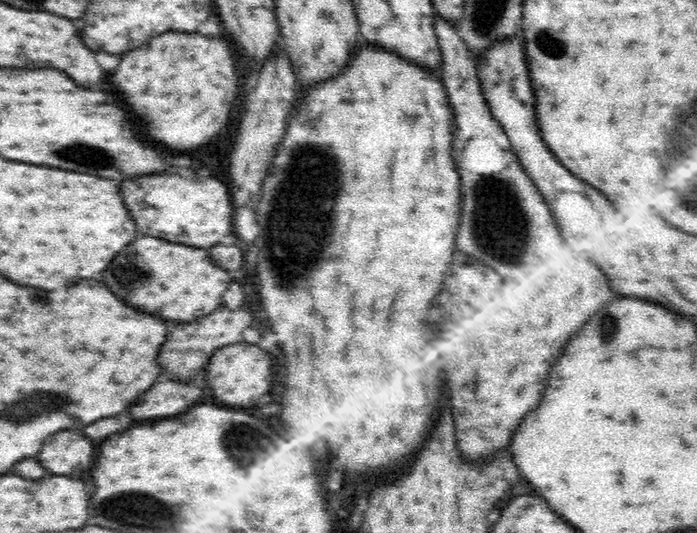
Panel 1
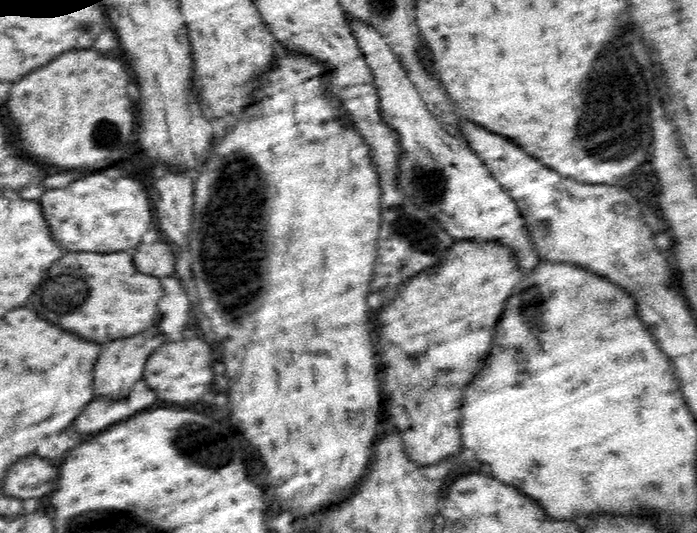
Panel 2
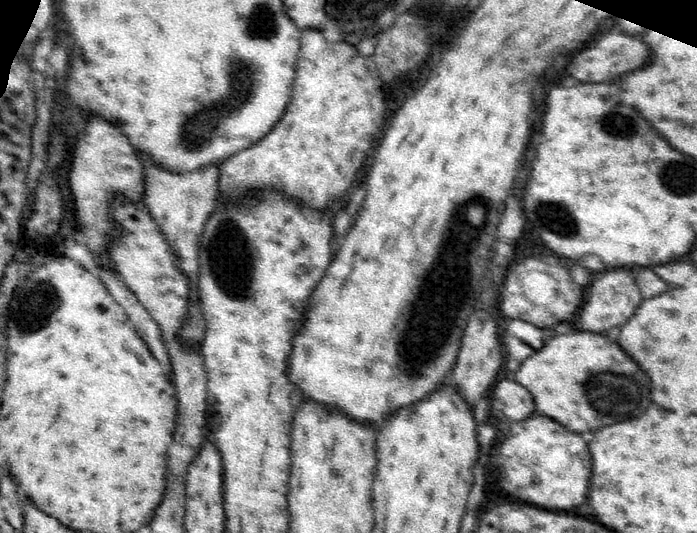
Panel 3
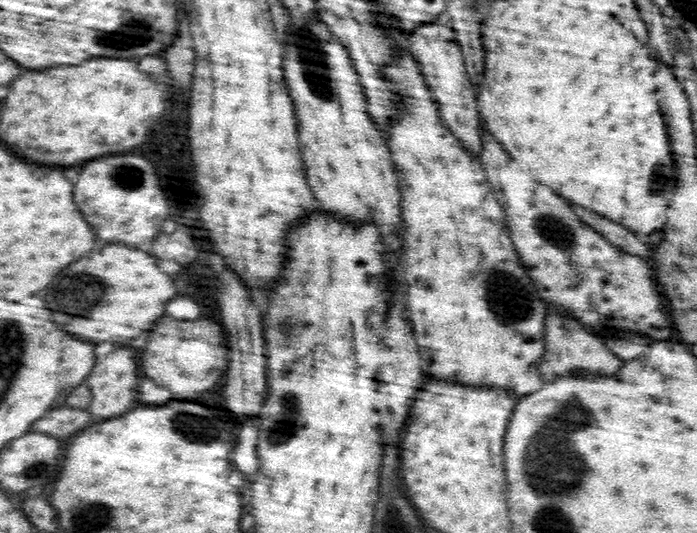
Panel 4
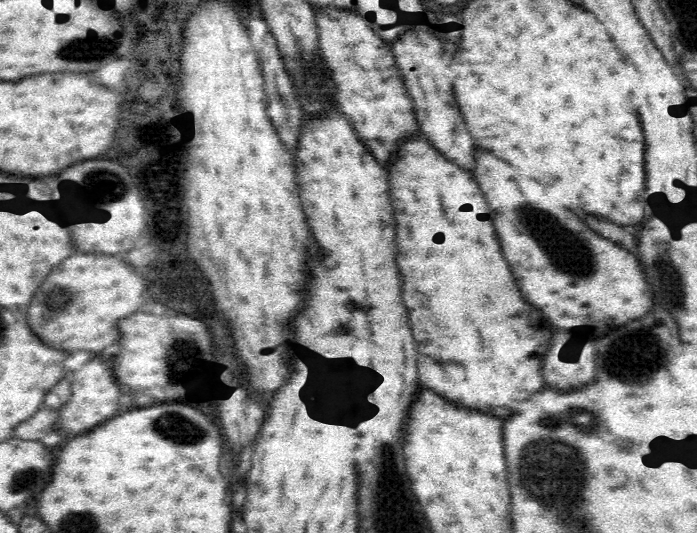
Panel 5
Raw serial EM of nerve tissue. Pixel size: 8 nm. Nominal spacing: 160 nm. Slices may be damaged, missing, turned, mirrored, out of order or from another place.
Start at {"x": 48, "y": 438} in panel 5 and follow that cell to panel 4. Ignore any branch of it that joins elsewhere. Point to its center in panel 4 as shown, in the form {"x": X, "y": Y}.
{"x": 65, "y": 421}

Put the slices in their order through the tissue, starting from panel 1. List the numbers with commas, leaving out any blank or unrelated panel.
1, 2, 3, 4, 5

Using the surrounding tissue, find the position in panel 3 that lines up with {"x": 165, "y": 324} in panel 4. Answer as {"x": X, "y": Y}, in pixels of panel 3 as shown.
{"x": 562, "y": 329}

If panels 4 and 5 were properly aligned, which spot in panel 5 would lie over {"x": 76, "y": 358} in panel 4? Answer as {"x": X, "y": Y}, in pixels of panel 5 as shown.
{"x": 70, "y": 356}

